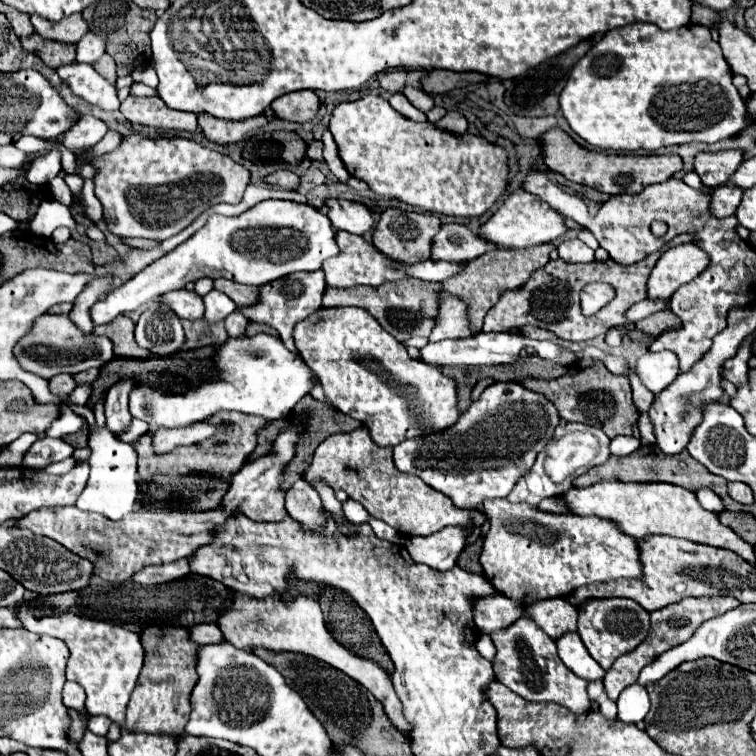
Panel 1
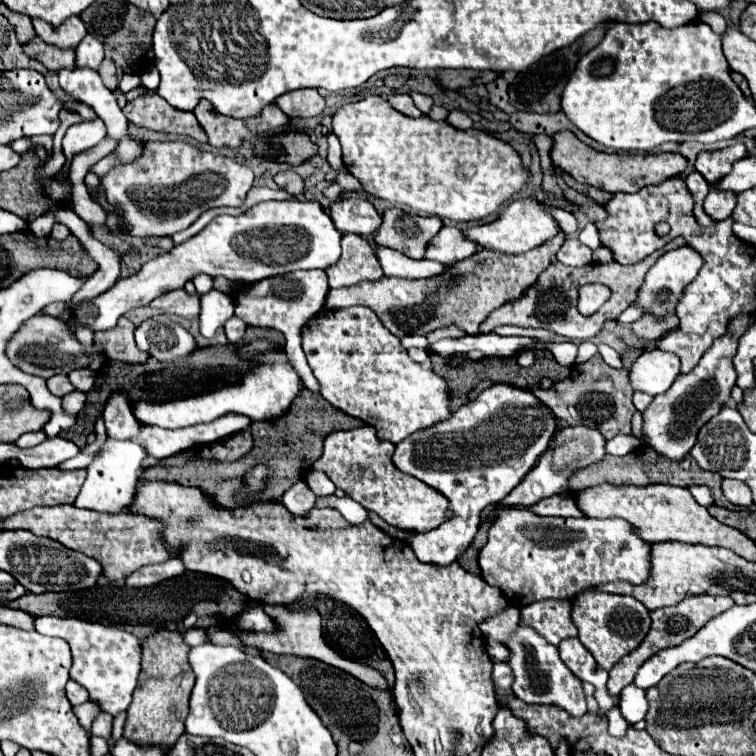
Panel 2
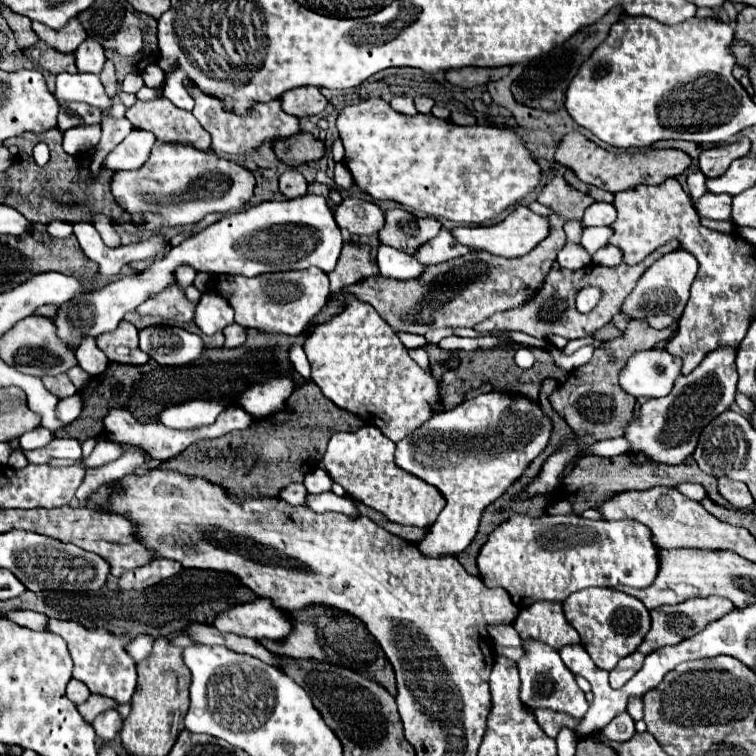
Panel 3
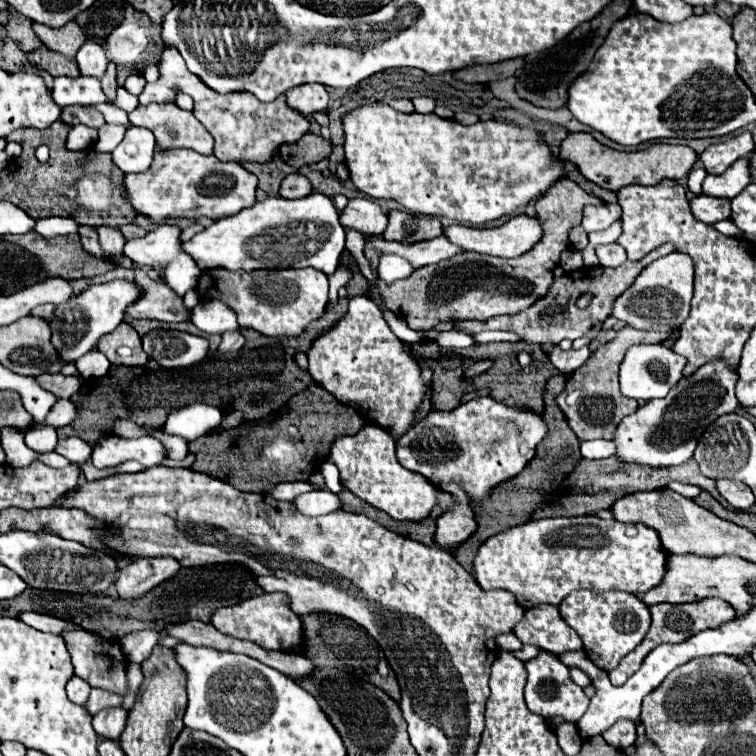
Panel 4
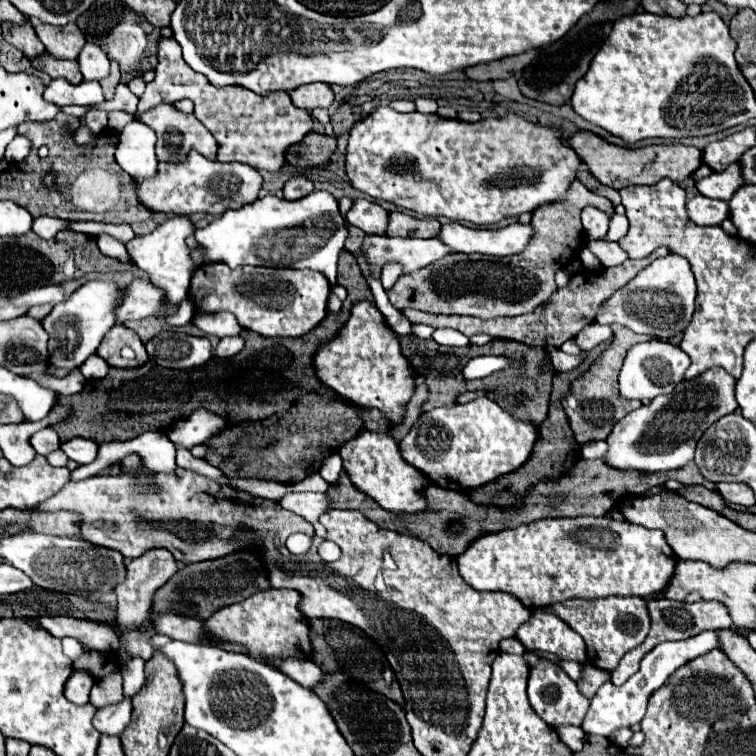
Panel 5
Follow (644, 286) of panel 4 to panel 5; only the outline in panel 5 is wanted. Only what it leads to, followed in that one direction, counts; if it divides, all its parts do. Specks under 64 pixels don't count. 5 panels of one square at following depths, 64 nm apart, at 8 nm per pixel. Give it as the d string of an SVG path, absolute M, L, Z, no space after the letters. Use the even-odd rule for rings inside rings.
M668 254L646 266L632 282L618 290L598 312L600 324L622 324L636 334L650 334L660 340L668 340L684 332L694 314L696 282L690 264L684 256Z

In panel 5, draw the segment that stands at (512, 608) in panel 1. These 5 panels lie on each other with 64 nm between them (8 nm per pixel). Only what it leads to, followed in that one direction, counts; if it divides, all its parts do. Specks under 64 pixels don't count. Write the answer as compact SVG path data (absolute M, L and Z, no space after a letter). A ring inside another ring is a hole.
M504 638L500 642L500 648L504 652L508 652L508 654L524 654L524 646L516 638Z

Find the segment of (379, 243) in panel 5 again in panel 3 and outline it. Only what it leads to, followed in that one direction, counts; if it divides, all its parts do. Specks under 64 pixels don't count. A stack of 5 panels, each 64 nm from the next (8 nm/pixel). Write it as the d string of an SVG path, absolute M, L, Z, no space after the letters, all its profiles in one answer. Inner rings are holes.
M442 228L440 234L436 238L432 238L432 242L426 242L418 250L416 260L420 260L422 264L440 264L440 262L448 262L452 258L460 258L468 252L470 252L468 246L456 242L456 238L452 238L452 232L448 228Z

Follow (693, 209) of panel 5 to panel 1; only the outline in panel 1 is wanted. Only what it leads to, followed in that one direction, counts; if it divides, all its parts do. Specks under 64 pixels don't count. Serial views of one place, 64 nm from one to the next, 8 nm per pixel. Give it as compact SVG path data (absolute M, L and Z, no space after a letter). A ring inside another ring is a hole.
M718 186L712 190L712 204L710 212L716 218L726 218L736 212L736 206L740 206L742 190L738 186Z

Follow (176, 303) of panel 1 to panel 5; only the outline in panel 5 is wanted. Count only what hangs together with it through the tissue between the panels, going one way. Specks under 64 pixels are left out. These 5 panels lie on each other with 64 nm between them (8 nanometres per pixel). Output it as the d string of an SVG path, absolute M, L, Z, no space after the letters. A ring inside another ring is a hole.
M136 278L124 290L124 300L116 308L116 318L120 324L124 324L128 320L142 320L148 316L168 318L176 314L176 310L178 306L166 306L158 286L152 286L152 282L146 278Z

